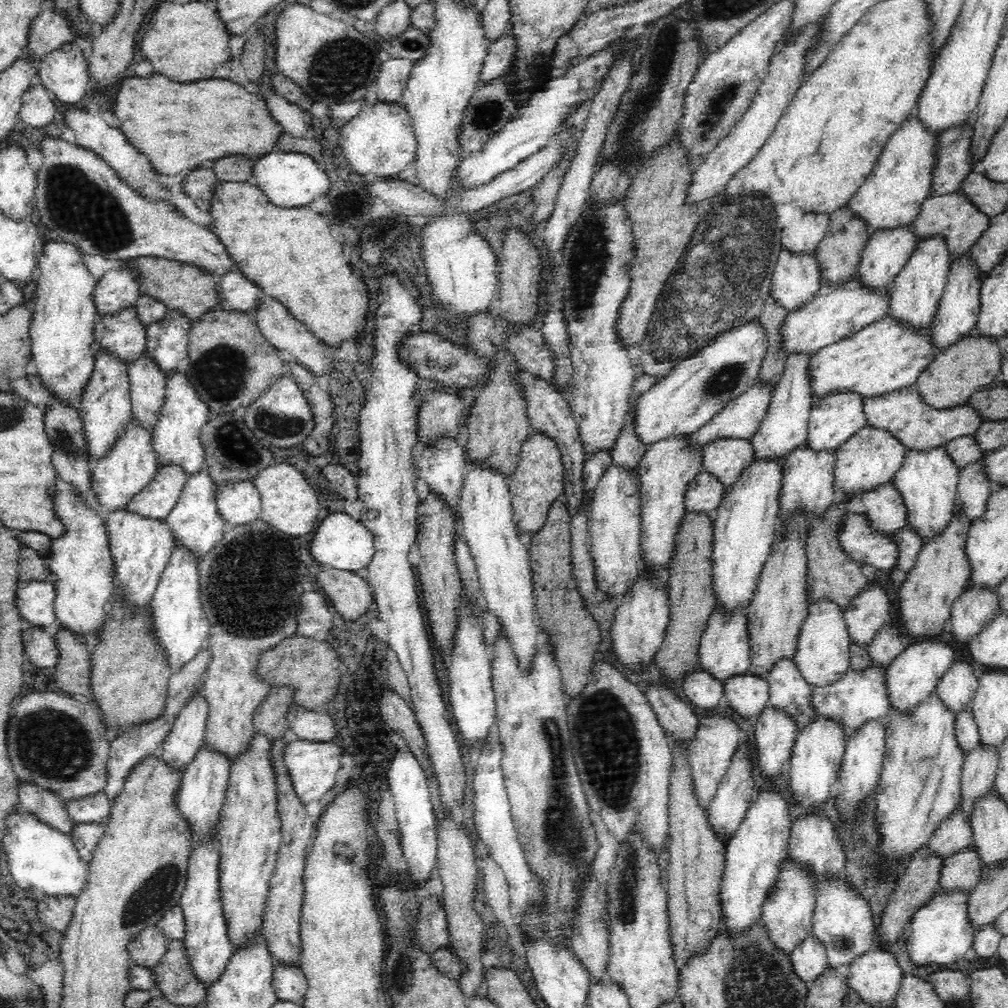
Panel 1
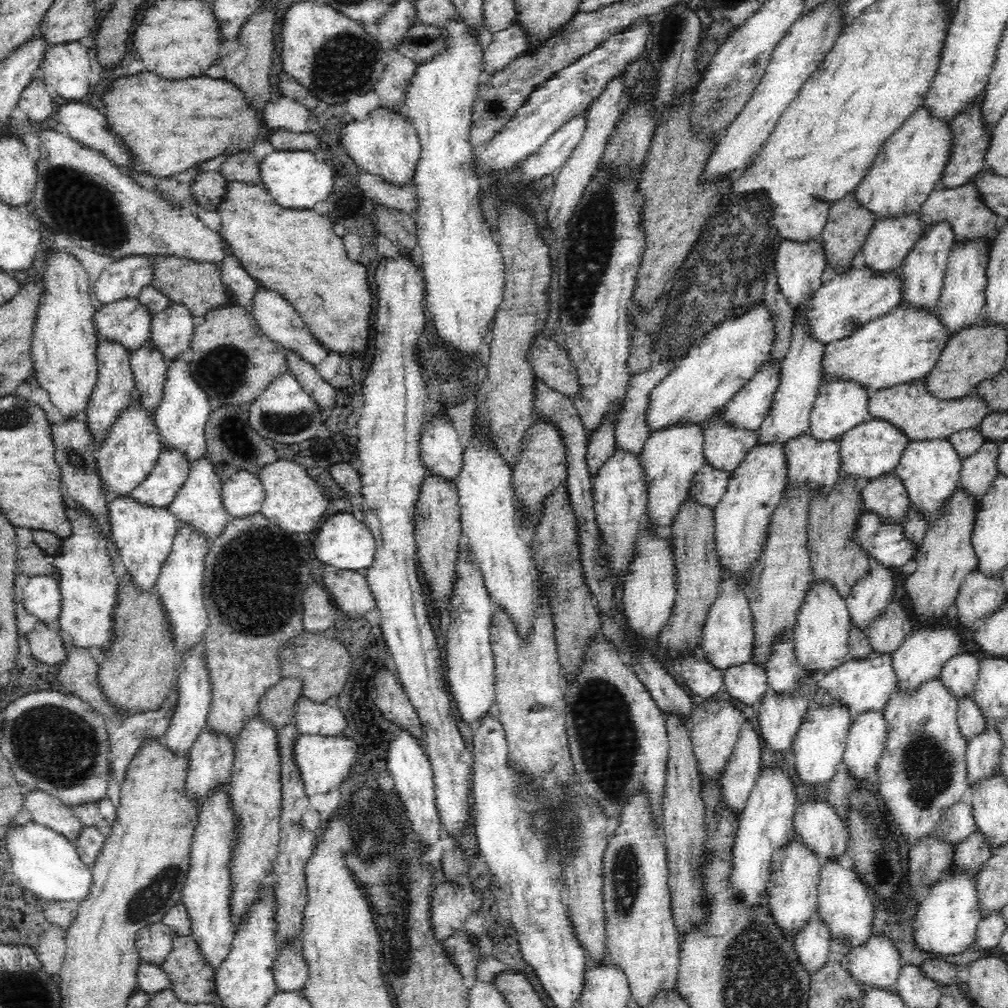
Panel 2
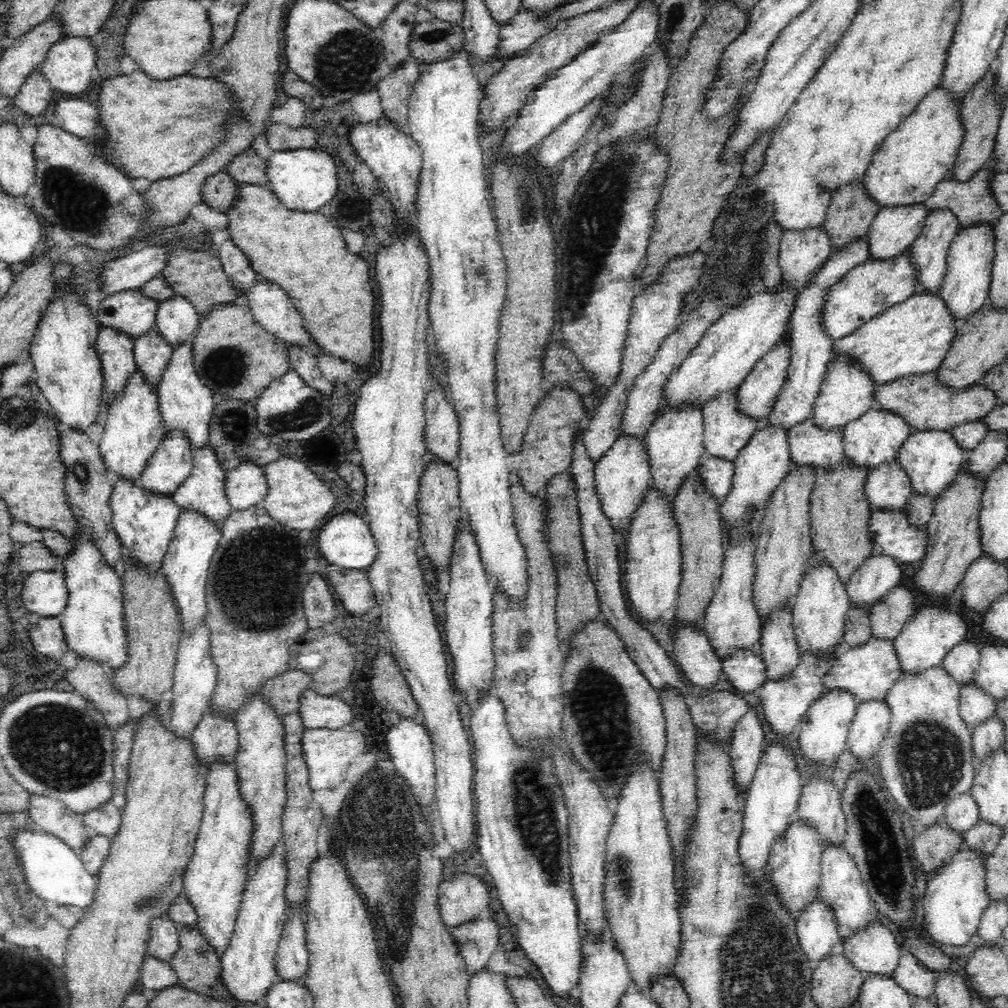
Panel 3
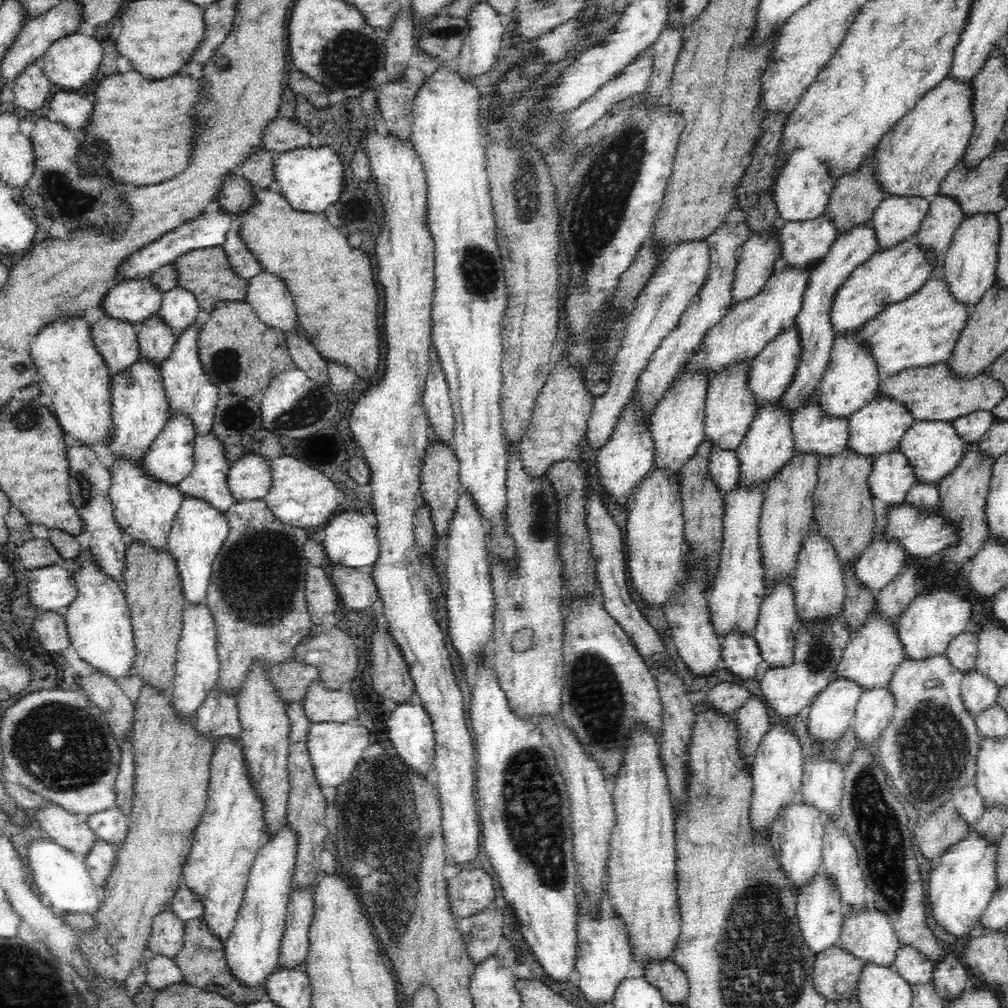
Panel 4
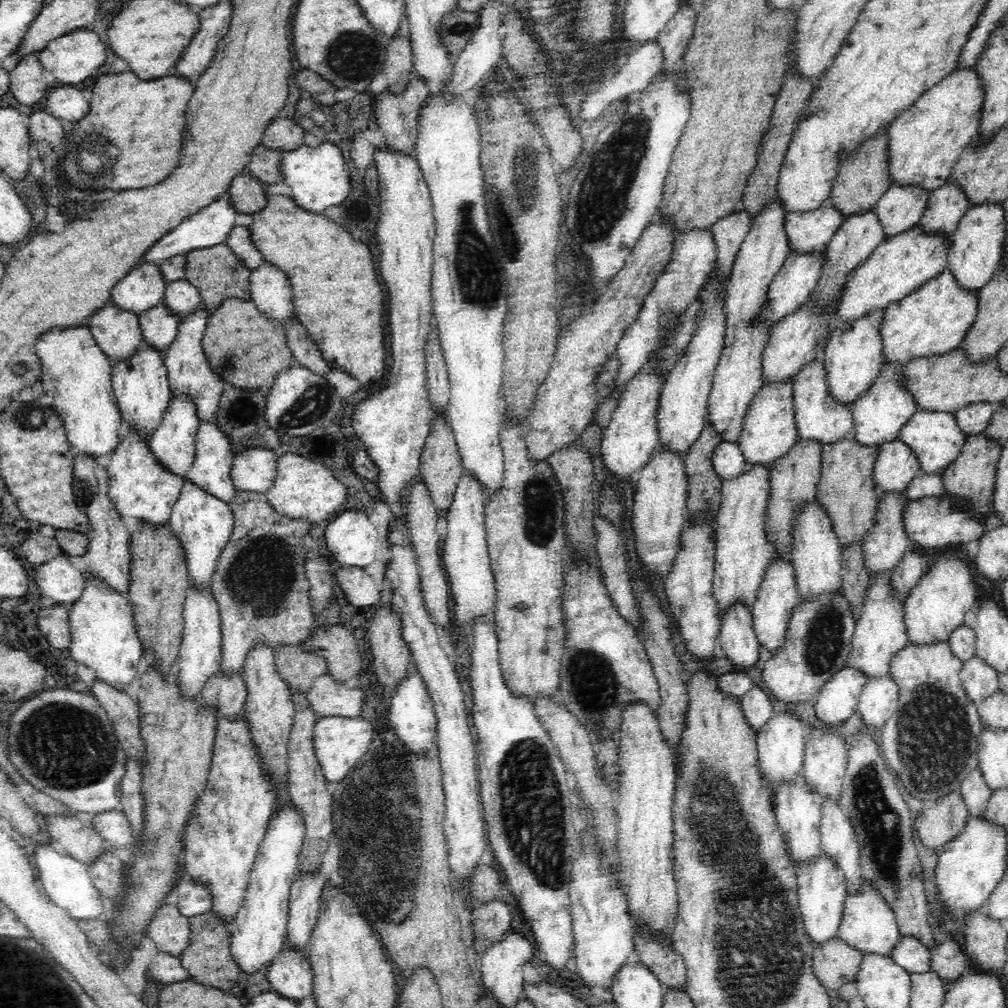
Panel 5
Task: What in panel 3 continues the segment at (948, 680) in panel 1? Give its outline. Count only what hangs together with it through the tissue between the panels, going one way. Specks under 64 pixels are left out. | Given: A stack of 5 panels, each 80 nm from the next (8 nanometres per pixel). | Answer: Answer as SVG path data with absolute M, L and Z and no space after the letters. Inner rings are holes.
M964 637L946 653L942 665L963 685L975 679L978 662L978 644Z

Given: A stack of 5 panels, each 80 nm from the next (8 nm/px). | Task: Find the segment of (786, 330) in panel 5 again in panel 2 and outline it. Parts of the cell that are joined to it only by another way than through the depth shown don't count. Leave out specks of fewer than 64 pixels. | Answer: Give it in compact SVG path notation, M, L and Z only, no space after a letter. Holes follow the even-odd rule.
M766 359L725 405L724 419L748 429L759 429L770 413L780 386L781 366L780 359Z

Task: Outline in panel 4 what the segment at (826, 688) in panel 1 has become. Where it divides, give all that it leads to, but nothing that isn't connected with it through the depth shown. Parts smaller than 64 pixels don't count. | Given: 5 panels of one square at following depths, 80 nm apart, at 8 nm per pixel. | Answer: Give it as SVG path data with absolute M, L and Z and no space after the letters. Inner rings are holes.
M878 605L869 610L865 621L851 633L842 662L836 670L836 677L840 675L856 680L862 685L862 690L889 684L894 667L905 657L904 642L900 639L895 618L884 617L876 608Z

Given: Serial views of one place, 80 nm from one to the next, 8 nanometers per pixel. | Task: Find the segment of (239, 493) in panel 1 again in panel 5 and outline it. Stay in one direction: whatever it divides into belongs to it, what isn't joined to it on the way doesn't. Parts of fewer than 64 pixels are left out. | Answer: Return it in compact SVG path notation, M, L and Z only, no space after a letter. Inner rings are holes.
M255 446L240 451L231 472L236 490L266 492L274 482L280 457L274 447Z

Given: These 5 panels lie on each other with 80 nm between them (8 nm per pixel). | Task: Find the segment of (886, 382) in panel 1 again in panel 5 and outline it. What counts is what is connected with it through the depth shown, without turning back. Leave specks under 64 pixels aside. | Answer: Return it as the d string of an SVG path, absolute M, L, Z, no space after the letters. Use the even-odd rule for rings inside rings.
M945 269L904 298L890 302L884 318L884 363L937 355L961 347L980 311L979 290L963 288L955 272Z

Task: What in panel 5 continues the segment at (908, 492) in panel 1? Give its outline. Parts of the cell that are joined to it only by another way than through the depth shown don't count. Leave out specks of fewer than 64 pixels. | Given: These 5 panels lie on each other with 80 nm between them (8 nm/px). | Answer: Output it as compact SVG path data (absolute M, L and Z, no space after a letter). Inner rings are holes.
M917 409L900 429L899 437L904 439L904 442L912 447L912 450L916 451L918 461L920 461L920 470L931 473L943 472L947 468L957 457L967 436L958 425L955 412Z

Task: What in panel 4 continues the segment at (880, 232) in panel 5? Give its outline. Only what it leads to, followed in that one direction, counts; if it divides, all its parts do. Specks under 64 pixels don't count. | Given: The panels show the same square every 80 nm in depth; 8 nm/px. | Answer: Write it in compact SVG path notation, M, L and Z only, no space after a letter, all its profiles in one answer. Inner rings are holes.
M871 220L856 223L848 229L839 231L836 240L829 246L828 252L814 266L810 287L806 290L801 312L796 318L803 343L802 362L796 368L794 382L780 397L784 406L787 406L793 414L796 414L796 409L801 405L801 402L804 402L804 398L817 388L823 370L826 368L832 344L838 336L832 327L831 311L840 286L847 282L852 271L864 264L877 251L878 246L878 235L876 235L874 223Z

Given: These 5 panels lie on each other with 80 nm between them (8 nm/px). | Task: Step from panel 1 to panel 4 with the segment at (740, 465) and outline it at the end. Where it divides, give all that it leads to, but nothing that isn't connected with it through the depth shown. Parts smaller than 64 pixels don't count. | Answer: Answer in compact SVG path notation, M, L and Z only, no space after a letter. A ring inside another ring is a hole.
M742 357L731 365L721 367L710 377L704 434L714 445L724 449L736 449L742 442L748 425L756 414L757 401L751 387L751 370L754 358Z

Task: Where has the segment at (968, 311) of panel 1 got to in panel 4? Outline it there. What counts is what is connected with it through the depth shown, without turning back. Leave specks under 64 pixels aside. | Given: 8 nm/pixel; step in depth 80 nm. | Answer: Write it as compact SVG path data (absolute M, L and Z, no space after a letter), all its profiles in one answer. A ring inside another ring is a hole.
M972 213L962 219L960 226L955 230L948 250L945 252L942 268L955 298L968 303L971 307L980 302L985 290L996 283L999 246L1000 221L998 213Z

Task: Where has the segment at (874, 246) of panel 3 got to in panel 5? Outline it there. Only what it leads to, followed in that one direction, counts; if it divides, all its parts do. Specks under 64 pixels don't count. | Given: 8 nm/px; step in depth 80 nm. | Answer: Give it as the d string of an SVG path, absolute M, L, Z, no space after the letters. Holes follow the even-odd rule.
M891 183L874 206L886 237L918 223L929 194L930 191L920 183Z

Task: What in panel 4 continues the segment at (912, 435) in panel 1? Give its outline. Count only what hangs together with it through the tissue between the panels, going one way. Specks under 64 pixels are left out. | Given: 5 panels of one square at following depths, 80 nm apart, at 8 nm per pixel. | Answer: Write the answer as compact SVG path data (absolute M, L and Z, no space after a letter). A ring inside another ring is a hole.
M946 361L899 370L896 374L879 381L878 391L904 402L913 419L947 419L954 422L972 410L992 410L1006 396L1004 383L990 373L990 367L971 377L962 377Z

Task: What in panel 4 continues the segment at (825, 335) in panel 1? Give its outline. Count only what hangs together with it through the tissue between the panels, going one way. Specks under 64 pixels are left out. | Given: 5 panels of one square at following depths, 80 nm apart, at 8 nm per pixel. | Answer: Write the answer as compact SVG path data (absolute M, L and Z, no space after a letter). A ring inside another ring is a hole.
M915 234L892 246L877 249L864 264L852 271L847 282L840 286L831 311L834 331L840 336L848 334L854 328L860 329L860 326L881 314L886 306L902 302L915 294L932 278L936 268L936 258L932 257L932 251L924 249Z

